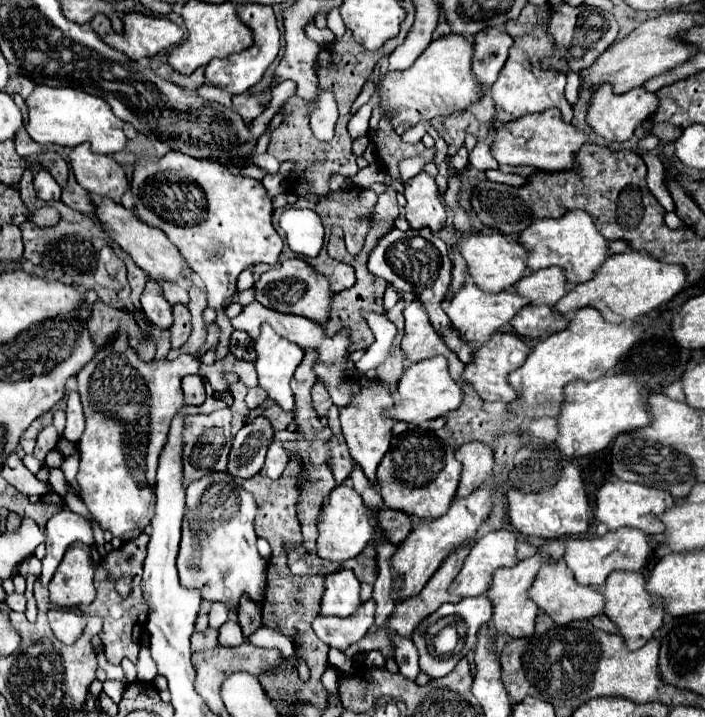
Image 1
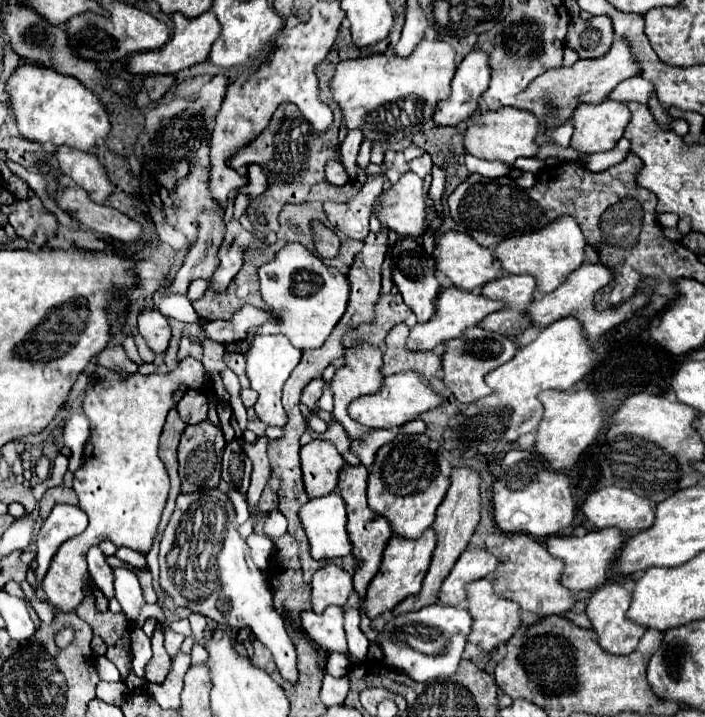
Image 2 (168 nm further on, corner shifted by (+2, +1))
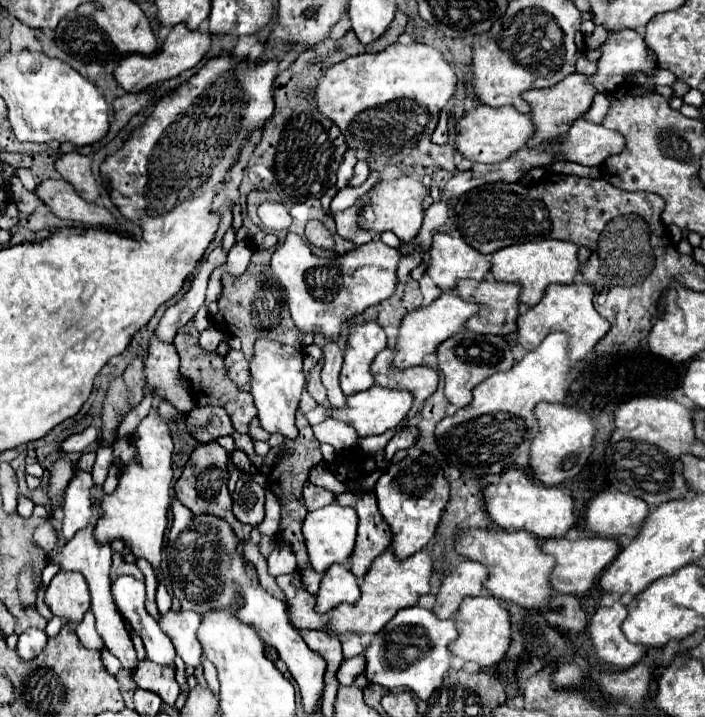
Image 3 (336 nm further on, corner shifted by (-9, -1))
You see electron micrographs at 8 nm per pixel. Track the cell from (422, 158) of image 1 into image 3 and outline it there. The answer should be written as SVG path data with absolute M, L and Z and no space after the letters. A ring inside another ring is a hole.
M368 196L360 198L354 206L346 208L346 210L332 212L338 234L340 234L342 238L346 238L346 240L352 240L354 244L360 244L360 246L374 240L374 234L372 234L370 230L364 230L364 228L360 226L360 210L362 210L362 206L366 206L366 204L368 204Z

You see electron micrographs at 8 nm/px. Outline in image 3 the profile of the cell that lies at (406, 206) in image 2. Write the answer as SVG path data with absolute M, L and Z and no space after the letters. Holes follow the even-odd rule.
M402 176L398 180L382 180L370 190L370 202L368 206L362 208L362 220L360 224L376 234L390 230L394 232L400 240L414 240L416 234L420 232L422 220L424 220L424 208L422 202L428 196L428 188L410 176Z

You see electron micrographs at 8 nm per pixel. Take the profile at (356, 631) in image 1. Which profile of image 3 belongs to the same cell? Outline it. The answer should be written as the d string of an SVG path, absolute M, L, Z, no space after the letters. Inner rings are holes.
M284 574L276 578L278 586L284 590L290 604L290 622L294 628L316 628L328 632L328 614L318 614L314 610L314 596L302 590L300 574Z

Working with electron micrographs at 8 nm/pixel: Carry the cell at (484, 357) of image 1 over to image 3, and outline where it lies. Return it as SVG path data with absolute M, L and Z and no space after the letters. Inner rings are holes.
M462 330L450 336L448 340L444 340L438 348L438 368L444 374L444 382L446 382L444 394L458 408L464 408L468 406L468 402L472 402L472 390L480 382L484 382L496 372L506 372L512 366L514 366L512 348L502 336L484 336L478 332Z

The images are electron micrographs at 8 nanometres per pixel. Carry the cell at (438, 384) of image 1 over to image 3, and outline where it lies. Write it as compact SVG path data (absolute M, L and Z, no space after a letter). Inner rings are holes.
M372 386L372 390L364 390L360 394L352 394L346 398L346 408L344 410L330 410L332 418L348 422L356 432L364 436L374 436L374 434L384 434L386 430L394 430L400 424L404 424L410 408L412 408L412 392L408 390L388 390L382 386Z

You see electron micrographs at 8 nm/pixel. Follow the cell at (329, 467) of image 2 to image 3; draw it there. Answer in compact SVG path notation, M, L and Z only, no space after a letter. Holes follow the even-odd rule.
M310 480L305 482L302 496L304 496L304 504L306 504L306 508L308 508L308 510L322 508L322 506L326 506L326 504L334 502L334 498L336 498L336 494L334 494L334 492L326 490L326 488L320 488L320 486L312 484Z

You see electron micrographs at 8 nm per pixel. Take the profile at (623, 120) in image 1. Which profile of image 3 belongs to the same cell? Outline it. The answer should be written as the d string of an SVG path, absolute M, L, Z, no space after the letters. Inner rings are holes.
M578 118L564 140L564 156L584 166L602 166L606 158L624 150L624 136L602 124Z

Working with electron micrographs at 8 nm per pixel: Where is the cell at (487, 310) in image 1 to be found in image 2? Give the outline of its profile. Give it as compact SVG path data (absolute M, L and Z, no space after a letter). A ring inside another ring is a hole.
M445 288L441 292L441 296L437 296L437 300L435 300L433 318L423 322L423 324L417 322L415 326L409 328L409 338L407 338L405 348L411 350L411 352L415 352L415 350L423 350L423 352L433 350L439 344L443 344L445 340L453 340L453 338L461 336L461 332L465 332L465 328L477 326L487 314L491 314L491 312L495 312L499 308L503 308L501 302L489 300L479 292L465 292L465 290L459 290L459 288Z

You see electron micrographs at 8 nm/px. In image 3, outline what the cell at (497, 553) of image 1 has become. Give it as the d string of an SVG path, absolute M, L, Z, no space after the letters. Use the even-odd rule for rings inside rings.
M474 560L460 562L450 574L446 574L436 602L436 616L438 618L452 618L456 616L460 602L464 596L478 596L482 584L488 578L488 568Z

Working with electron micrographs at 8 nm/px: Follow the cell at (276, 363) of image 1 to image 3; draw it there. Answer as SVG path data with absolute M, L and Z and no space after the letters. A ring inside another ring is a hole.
M264 340L256 342L254 358L250 362L250 394L258 408L260 424L266 432L280 432L284 438L296 438L298 428L294 424L294 414L300 402L300 394L304 390L304 374L302 374L302 352L294 346L284 346L280 342Z

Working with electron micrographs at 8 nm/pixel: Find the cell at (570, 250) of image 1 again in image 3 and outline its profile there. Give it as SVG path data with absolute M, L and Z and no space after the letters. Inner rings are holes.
M536 240L536 242L522 242L514 246L506 246L498 252L492 254L492 276L500 282L520 282L522 284L522 294L520 302L528 306L536 306L542 296L546 286L550 284L570 284L580 268L578 260L578 246L574 242L564 242L564 240Z

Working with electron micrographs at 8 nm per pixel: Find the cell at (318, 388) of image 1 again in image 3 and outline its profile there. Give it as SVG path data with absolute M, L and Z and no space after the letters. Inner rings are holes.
M316 366L310 372L310 382L308 382L308 394L318 402L318 404L326 404L326 388L320 382L320 366Z

